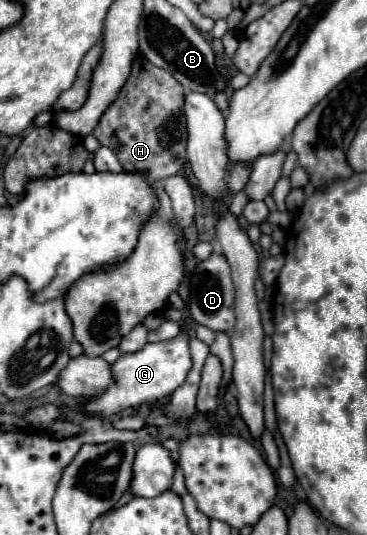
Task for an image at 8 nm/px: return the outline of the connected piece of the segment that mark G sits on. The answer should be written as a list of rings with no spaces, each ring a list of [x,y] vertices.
[[[185,330],[173,340],[147,344],[143,350],[135,354],[123,354],[113,364],[113,374],[117,378],[117,384],[107,388],[107,392],[103,392],[101,396],[95,396],[87,404],[83,404],[83,410],[89,414],[111,416],[125,408],[137,408],[145,400],[159,400],[177,390],[185,382],[191,366],[193,362],[189,360],[189,334]]]

